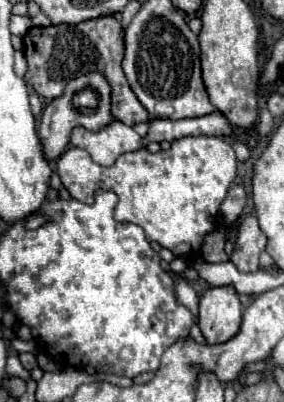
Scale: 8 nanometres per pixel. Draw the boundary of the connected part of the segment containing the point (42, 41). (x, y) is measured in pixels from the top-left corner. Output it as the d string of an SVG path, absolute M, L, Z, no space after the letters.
M99 17L91 21L83 21L77 25L51 25L51 27L31 27L23 35L23 51L27 59L27 73L25 73L25 83L35 89L39 97L45 99L55 99L63 95L65 85L79 77L85 75L87 71L103 71L107 75L107 81L111 87L115 87L113 95L113 117L123 121L125 125L137 125L149 121L147 109L139 103L135 93L131 91L123 69L123 31L121 23L113 17Z

